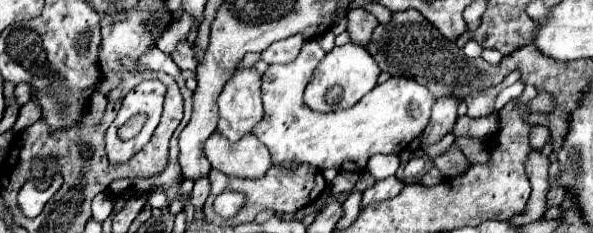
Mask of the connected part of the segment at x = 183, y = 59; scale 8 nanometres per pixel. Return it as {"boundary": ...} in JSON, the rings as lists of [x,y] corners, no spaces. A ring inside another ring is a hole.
{"boundary":[[[179,43],[177,51],[175,51],[171,57],[173,57],[173,61],[175,61],[183,71],[185,71],[185,69],[189,69],[189,71],[195,71],[195,69],[197,69],[197,61],[195,61],[195,57],[193,57],[193,51],[191,51],[189,43]]]}

